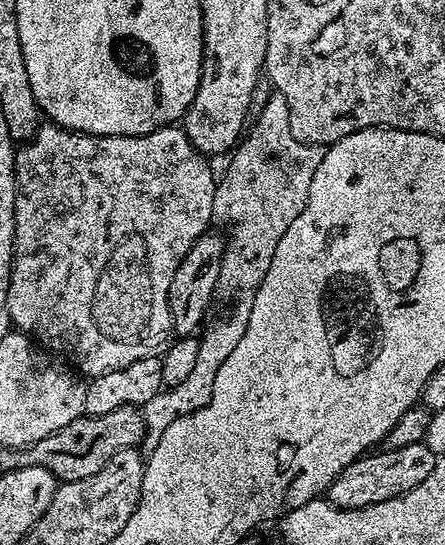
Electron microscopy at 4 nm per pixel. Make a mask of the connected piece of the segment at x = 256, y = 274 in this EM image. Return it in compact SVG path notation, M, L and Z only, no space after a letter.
M275 91L269 96L269 100L261 106L260 113L259 108L255 113L250 131L231 153L232 161L224 172L224 180L222 176L214 190L212 219L217 225L220 223L219 227L226 233L224 257L216 287L221 297L229 296L233 300L232 309L221 320L214 321L212 325L209 323L203 329L204 336L199 337L198 358L188 377L178 382L178 386L165 387L157 396L150 398L150 402L142 405L146 430L144 441L138 446L141 453L152 452L154 446L158 446L158 438L166 434L166 426L170 426L170 422L179 416L196 412L210 402L222 362L230 358L234 346L238 346L238 342L242 342L242 334L246 334L252 299L264 280L266 270L270 270L274 246L278 246L282 234L286 234L286 229L306 206L310 182L314 182L314 172L320 165L321 149L294 138L286 98Z

